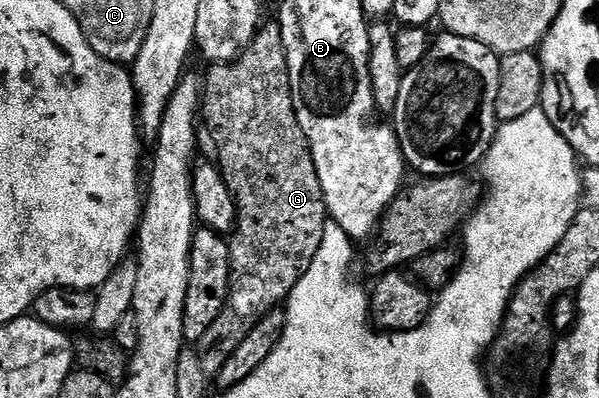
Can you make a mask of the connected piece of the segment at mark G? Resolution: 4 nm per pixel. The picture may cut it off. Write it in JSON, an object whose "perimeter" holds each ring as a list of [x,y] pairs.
{"perimeter":[[[278,21],[261,25],[255,38],[234,62],[215,64],[210,69],[203,78],[201,118],[207,121],[207,130],[215,141],[214,157],[237,208],[235,228],[229,238],[231,292],[227,295],[227,307],[209,324],[209,332],[205,332],[197,344],[201,368],[208,376],[218,376],[221,368],[225,368],[225,360],[237,352],[251,329],[268,312],[282,307],[301,276],[305,276],[309,264],[313,264],[313,256],[317,256],[317,248],[321,248],[321,236],[325,236],[329,215],[321,180],[317,180],[311,145],[293,108],[289,64]]]}

